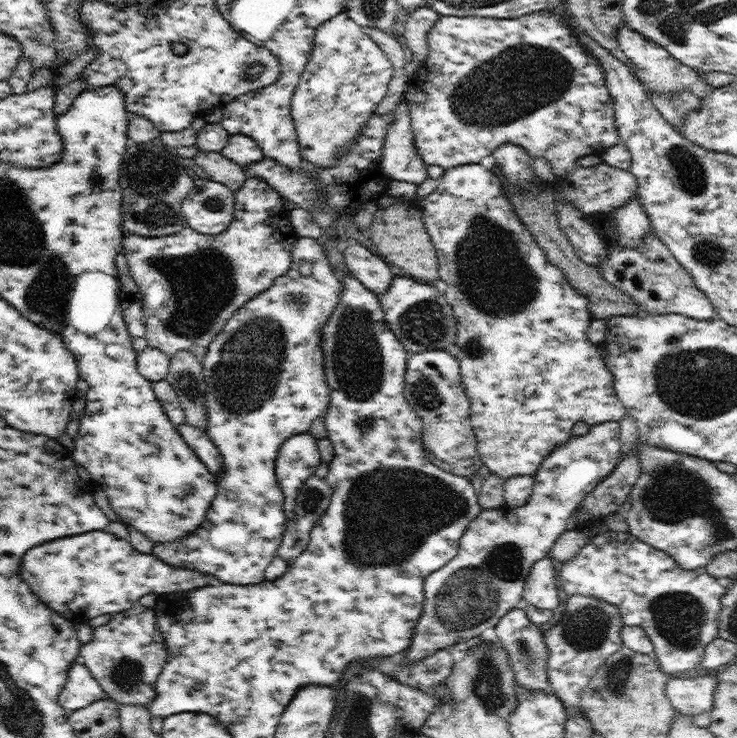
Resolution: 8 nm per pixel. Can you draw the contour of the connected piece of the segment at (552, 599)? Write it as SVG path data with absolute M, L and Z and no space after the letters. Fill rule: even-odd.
M550 554L540 558L529 572L522 598L536 608L554 610L558 606L558 594L561 592L556 585L557 573L557 566Z

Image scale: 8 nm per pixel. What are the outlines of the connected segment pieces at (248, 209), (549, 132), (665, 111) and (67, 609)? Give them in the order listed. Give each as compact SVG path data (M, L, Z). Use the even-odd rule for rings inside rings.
M248 176L244 185L240 187L235 193L235 212L232 222L228 228L216 235L203 235L200 232L196 232L193 228L188 226L182 228L180 232L176 234L168 234L168 236L136 236L136 234L125 236L122 240L122 245L124 245L124 256L126 257L126 262L128 263L128 268L130 275L134 279L138 289L142 296L142 310L144 311L144 322L146 323L146 334L145 338L148 342L147 346L152 346L158 350L162 350L164 354L168 354L170 358L180 352L180 350L186 350L186 352L192 352L202 364L204 364L204 356L206 356L209 344L216 338L218 334L230 317L238 310L243 307L249 300L252 300L257 294L264 292L268 287L272 286L274 279L276 277L282 276L284 273L288 272L290 265L292 264L292 249L299 239L295 228L290 220L289 210L284 209L284 201L280 197L280 194L275 191L262 177L250 177Z
M544 9L542 11L532 12L526 15L520 15L518 18L488 18L481 16L442 16L428 30L427 43L429 51L423 56L420 68L410 76L408 89L404 93L403 102L410 108L410 118L412 132L414 133L414 146L418 149L418 154L424 159L426 166L435 164L444 169L460 166L470 163L479 163L482 158L490 156L494 150L501 144L512 143L516 146L522 146L528 150L528 154L534 158L544 158L550 166L552 172L556 174L556 179L570 174L576 169L578 160L584 156L602 157L604 152L618 143L619 134L616 128L615 110L612 97L606 79L604 79L604 69L587 48L580 43L576 33L572 31L572 26L566 23L566 17L562 15L562 9Z
M692 92L682 94L650 94L650 100L662 116L678 131L682 122L686 120L688 112L702 108L702 99L694 96Z
M94 530L83 534L68 536L68 538L56 538L54 542L44 542L40 546L34 546L24 554L22 579L28 582L32 592L40 598L50 609L58 612L64 618L72 619L77 625L88 624L89 620L102 616L102 614L114 614L130 610L138 606L139 598L153 592L156 595L170 592L188 592L202 586L208 586L212 578L206 578L202 574L190 572L190 569L176 568L152 553L140 553L128 540L121 540L103 530Z

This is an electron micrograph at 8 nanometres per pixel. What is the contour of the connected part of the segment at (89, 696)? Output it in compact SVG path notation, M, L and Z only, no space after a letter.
M78 660L70 666L68 681L58 694L58 703L70 715L72 711L86 708L92 702L98 702L105 697L104 689L92 677L90 669Z

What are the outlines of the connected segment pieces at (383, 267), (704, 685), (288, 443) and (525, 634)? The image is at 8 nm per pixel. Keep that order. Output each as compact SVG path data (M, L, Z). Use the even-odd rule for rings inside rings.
M348 243L343 252L346 265L352 276L355 276L374 294L379 296L388 292L394 275L390 266L382 257L374 256L370 250L360 244Z
M716 672L686 680L670 677L666 688L668 699L677 712L684 715L693 717L711 712L718 682L719 676L716 676Z
M307 432L288 438L280 445L275 462L276 480L284 493L284 513L288 521L294 520L298 490L322 463L317 439Z
M514 607L496 623L495 628L500 644L508 651L511 668L515 671L516 684L528 689L550 692L551 687L547 688L547 685L550 685L547 676L549 648L544 642L540 627L526 616L524 609Z

